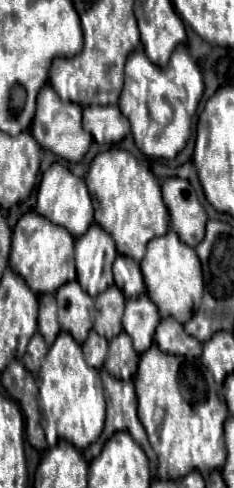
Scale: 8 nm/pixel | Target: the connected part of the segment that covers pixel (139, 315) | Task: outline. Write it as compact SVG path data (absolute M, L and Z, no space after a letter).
M141 294L137 300L125 302L125 326L123 330L131 336L135 350L141 354L153 344L153 334L161 316L157 306L147 294Z

